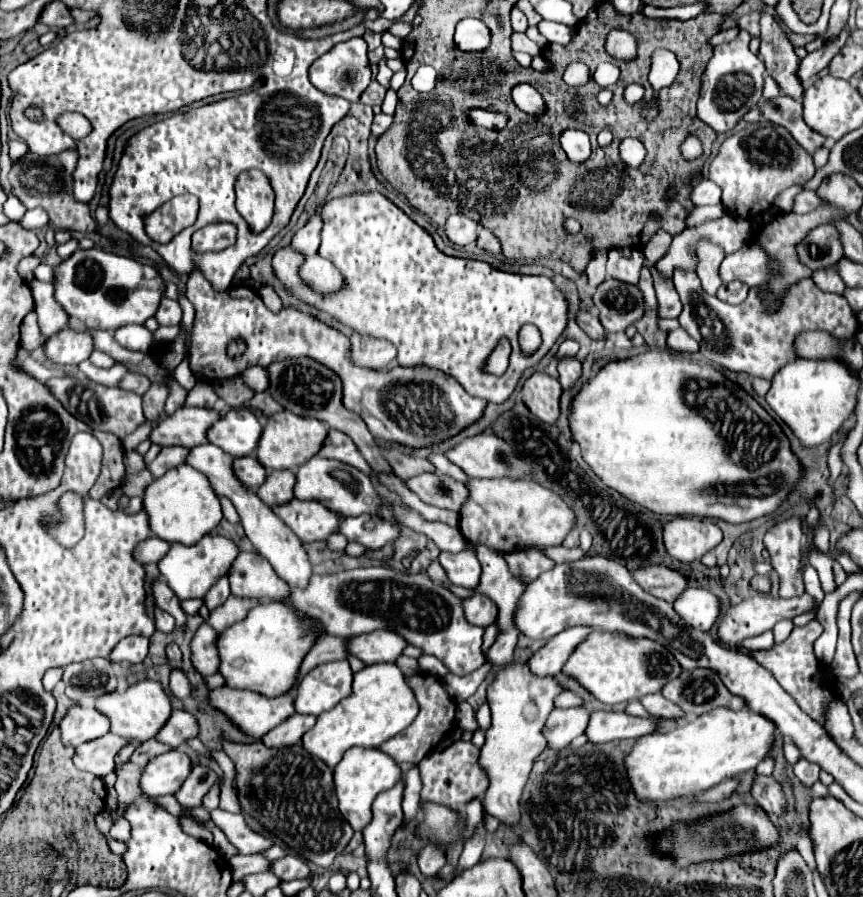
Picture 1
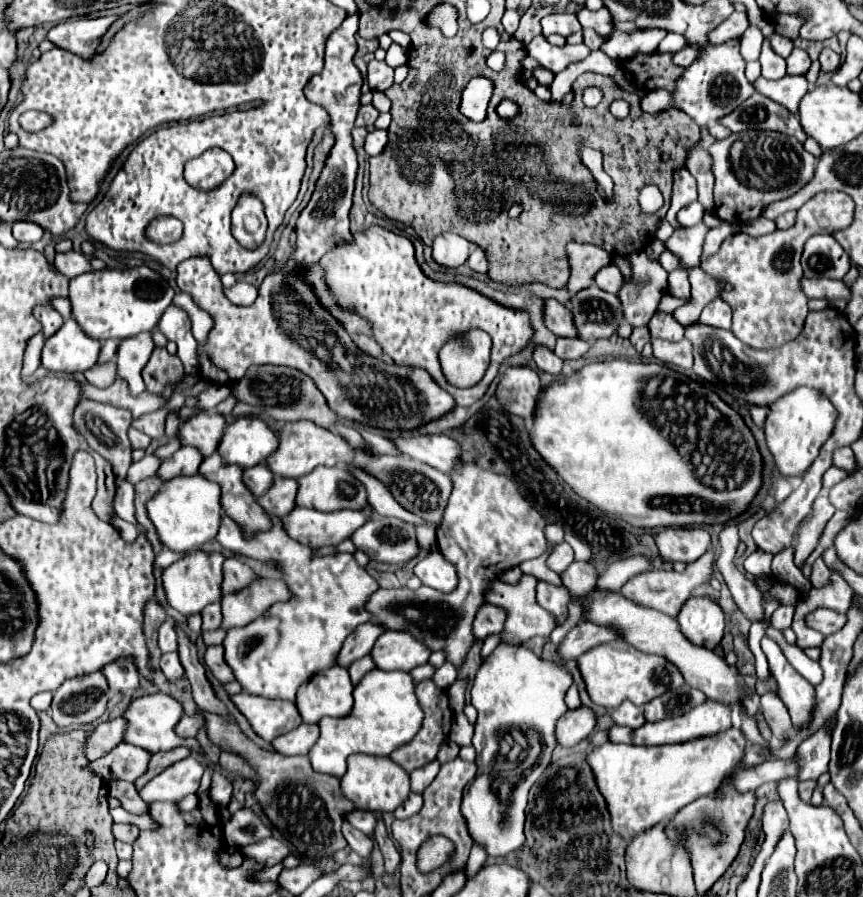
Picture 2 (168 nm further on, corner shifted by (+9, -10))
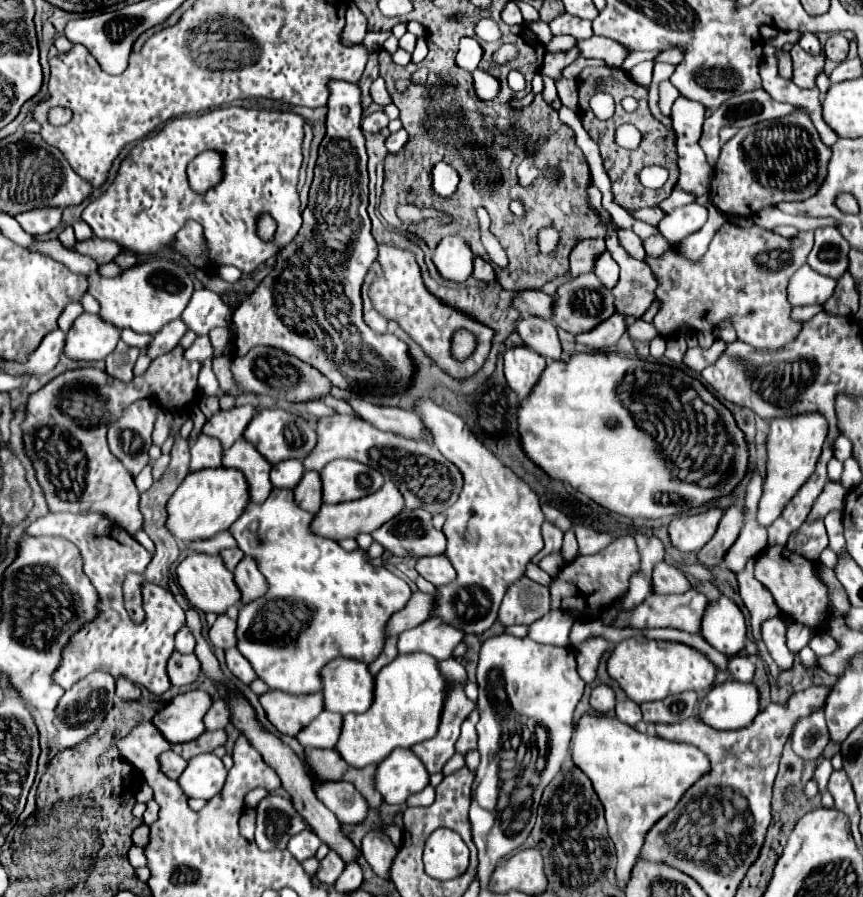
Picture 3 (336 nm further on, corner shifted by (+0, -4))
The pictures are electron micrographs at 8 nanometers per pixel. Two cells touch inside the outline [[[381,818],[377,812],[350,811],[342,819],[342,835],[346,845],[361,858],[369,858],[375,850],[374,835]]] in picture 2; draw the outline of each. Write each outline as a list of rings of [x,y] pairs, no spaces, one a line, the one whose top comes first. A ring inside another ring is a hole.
[[[350,811],[345,813],[344,818],[348,819],[353,827],[358,828],[361,833],[367,835],[374,841],[377,823],[381,822],[381,818],[377,812],[372,811]]]
[[[342,819],[342,835],[346,840],[346,845],[351,847],[361,858],[369,858],[372,851],[375,850],[375,843],[367,835],[350,824],[348,819]]]

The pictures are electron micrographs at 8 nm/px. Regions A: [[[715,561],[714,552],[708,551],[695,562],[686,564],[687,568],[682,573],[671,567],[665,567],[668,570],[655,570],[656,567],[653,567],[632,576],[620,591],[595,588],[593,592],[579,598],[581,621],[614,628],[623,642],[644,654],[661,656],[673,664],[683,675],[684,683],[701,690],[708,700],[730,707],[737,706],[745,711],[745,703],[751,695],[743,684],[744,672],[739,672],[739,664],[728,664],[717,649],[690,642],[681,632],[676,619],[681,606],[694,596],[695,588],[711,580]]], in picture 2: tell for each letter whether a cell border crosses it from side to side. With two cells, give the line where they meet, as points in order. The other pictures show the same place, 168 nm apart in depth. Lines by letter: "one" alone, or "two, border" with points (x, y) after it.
A: two, border (620, 591), (629, 599), (675, 617)

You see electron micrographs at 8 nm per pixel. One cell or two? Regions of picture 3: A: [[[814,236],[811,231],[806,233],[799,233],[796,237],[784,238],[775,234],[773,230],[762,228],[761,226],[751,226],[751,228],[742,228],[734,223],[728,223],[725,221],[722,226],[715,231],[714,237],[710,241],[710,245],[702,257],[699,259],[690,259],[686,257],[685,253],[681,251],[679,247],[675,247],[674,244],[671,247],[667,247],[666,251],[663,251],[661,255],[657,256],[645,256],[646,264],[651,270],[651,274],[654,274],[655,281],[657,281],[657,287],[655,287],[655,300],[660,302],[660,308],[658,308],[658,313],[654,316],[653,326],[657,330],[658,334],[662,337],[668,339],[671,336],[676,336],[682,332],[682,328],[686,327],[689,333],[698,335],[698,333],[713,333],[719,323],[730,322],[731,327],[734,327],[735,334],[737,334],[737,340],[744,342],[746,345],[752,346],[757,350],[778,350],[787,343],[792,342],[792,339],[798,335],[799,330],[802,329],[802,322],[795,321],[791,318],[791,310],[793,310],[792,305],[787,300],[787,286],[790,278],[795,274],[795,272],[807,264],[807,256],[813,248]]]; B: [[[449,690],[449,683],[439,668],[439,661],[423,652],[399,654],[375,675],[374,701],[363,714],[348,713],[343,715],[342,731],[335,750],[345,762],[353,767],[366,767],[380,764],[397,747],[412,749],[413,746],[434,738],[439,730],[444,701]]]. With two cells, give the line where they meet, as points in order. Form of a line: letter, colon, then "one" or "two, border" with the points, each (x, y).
A: one
B: one

